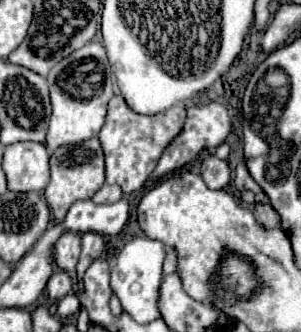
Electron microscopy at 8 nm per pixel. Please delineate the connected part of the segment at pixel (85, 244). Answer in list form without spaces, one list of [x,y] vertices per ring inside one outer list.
[[[81,235],[81,257],[79,257],[79,265],[77,265],[77,273],[79,273],[79,293],[83,291],[83,273],[85,269],[91,265],[91,261],[99,259],[103,253],[105,241],[101,235]]]

